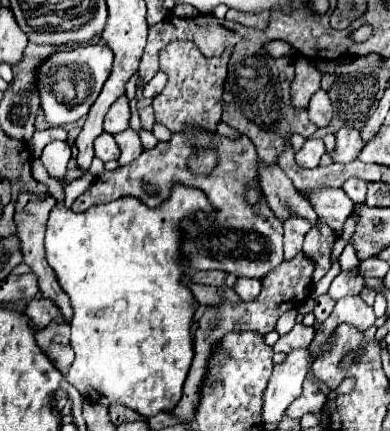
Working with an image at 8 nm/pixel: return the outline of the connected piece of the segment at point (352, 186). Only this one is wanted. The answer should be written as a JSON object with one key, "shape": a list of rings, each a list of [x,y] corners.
{"shape":[[[352,177],[352,179],[348,179],[348,181],[342,185],[342,189],[346,191],[346,195],[348,195],[354,203],[364,203],[364,199],[366,199],[366,181],[362,181],[362,179],[358,179],[358,177]]]}

